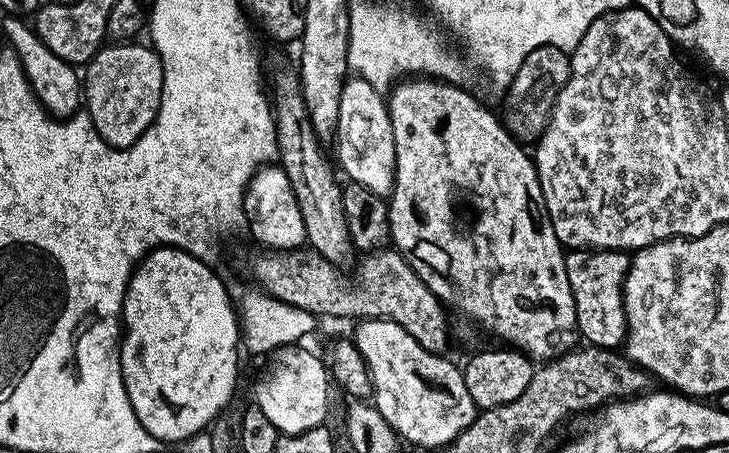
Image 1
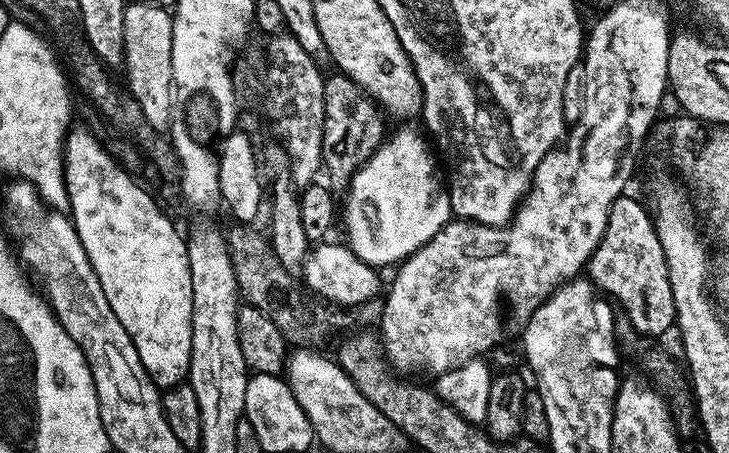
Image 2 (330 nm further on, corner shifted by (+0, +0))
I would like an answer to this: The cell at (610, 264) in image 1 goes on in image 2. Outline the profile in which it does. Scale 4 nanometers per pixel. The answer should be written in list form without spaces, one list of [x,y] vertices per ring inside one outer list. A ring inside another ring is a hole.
[[[631,194],[618,197],[610,206],[608,225],[602,234],[599,246],[592,254],[592,259],[586,265],[586,272],[593,285],[603,295],[605,292],[606,295],[613,296],[611,299],[625,308],[630,322],[641,335],[660,338],[663,337],[663,332],[673,331],[676,323],[676,307],[674,306],[674,294],[670,290],[666,258],[662,254],[662,242],[658,242],[656,225],[652,223],[649,209],[645,205],[643,208]]]

